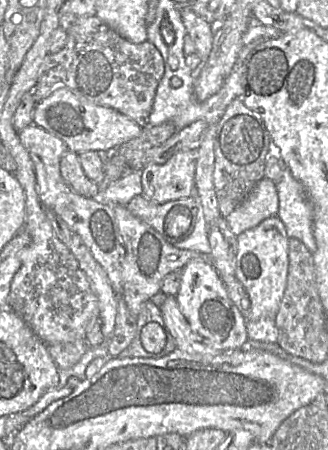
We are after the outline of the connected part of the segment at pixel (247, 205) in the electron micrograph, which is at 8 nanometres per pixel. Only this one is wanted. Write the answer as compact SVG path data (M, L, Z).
M263 178L226 219L232 232L238 236L256 227L263 220L277 216L278 208L279 199L275 182Z

